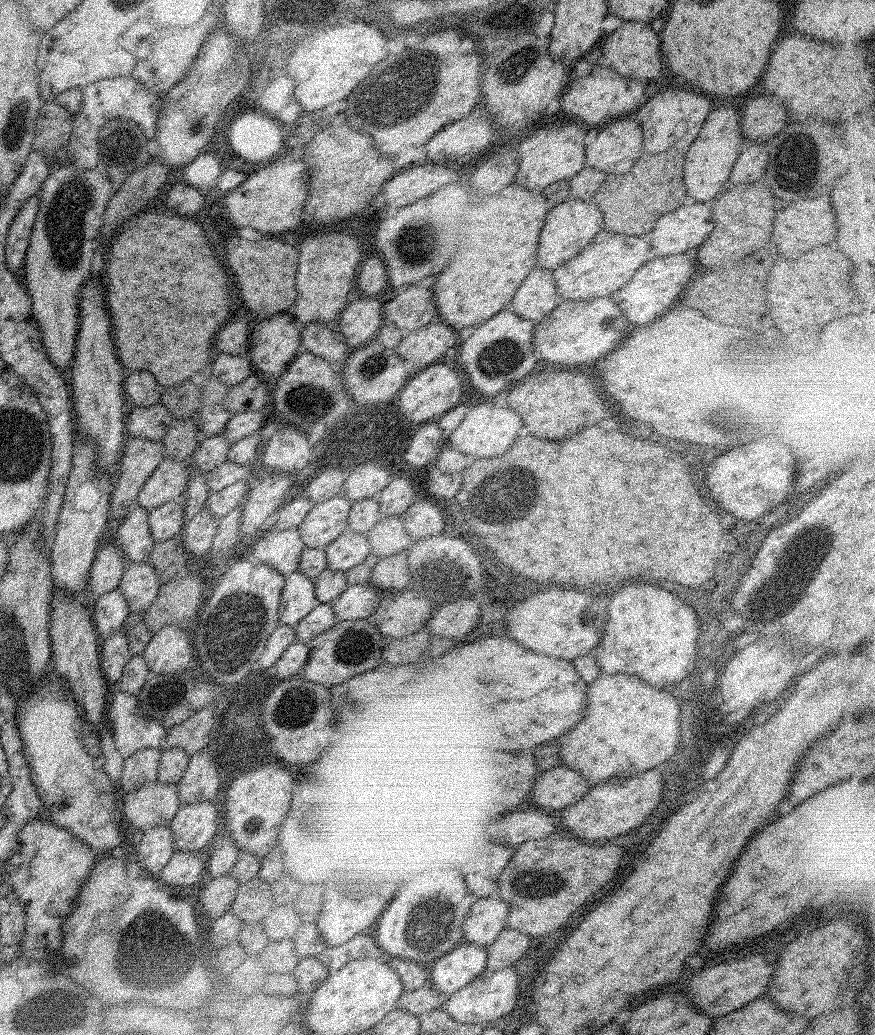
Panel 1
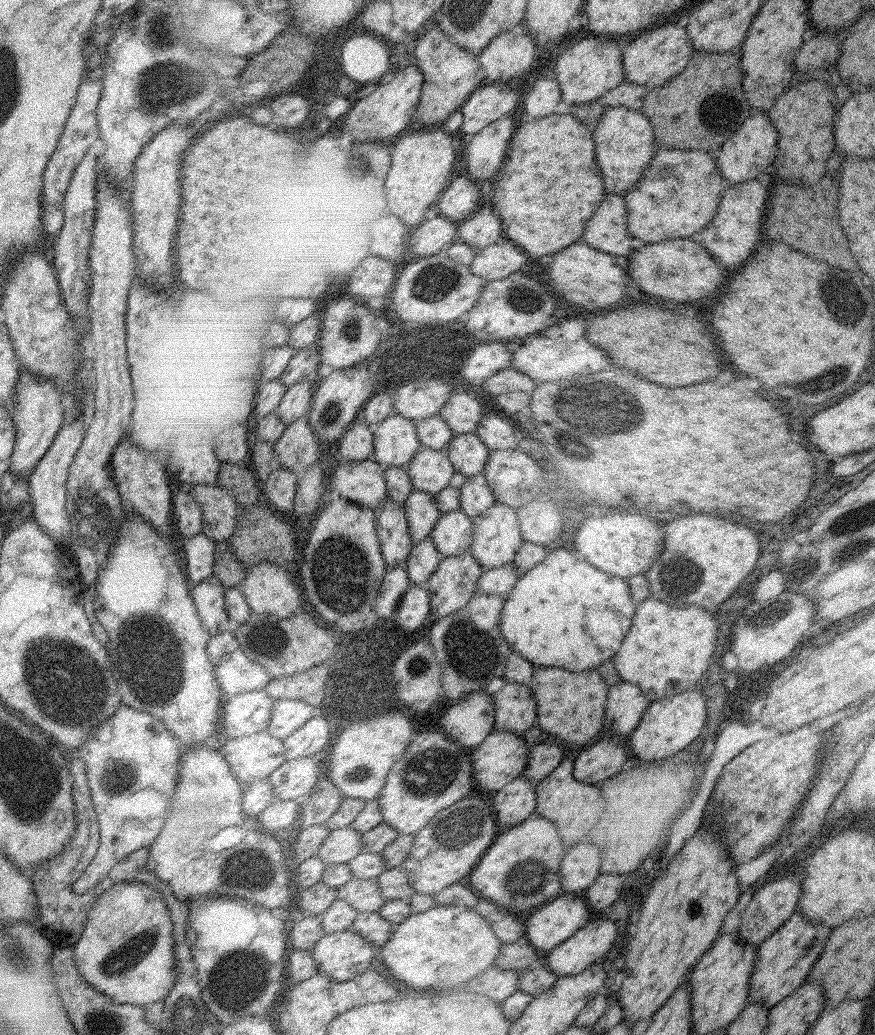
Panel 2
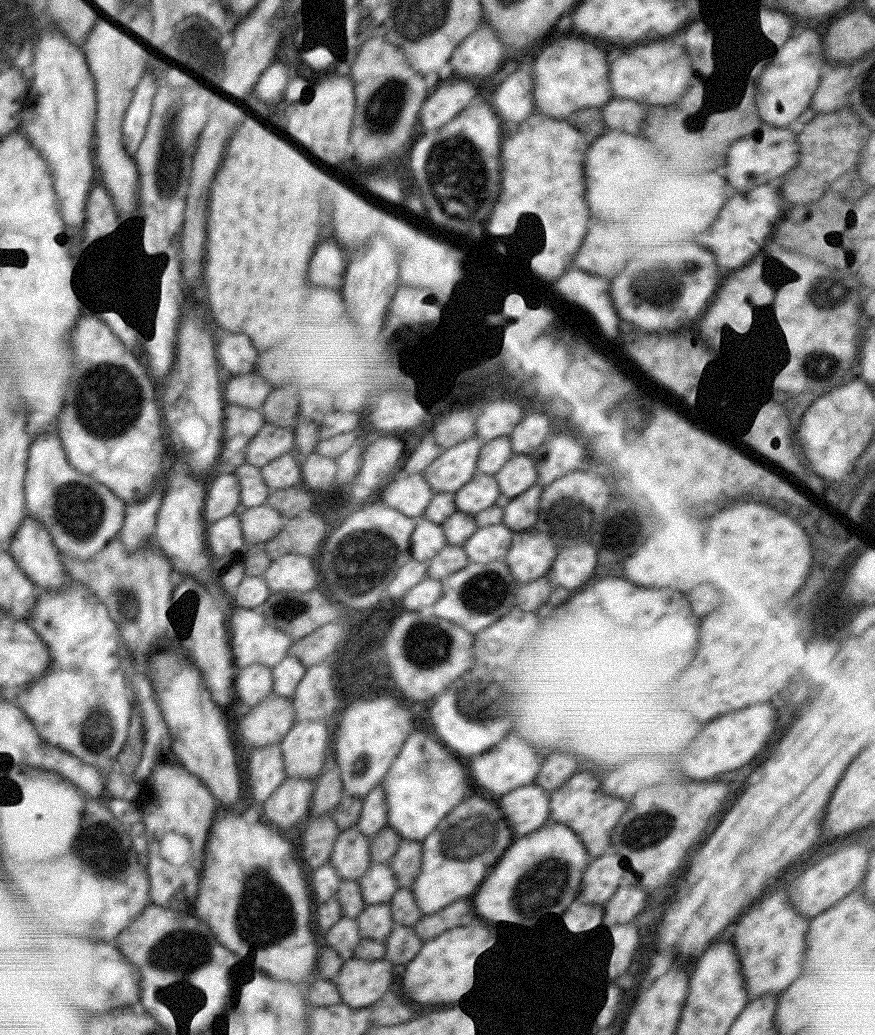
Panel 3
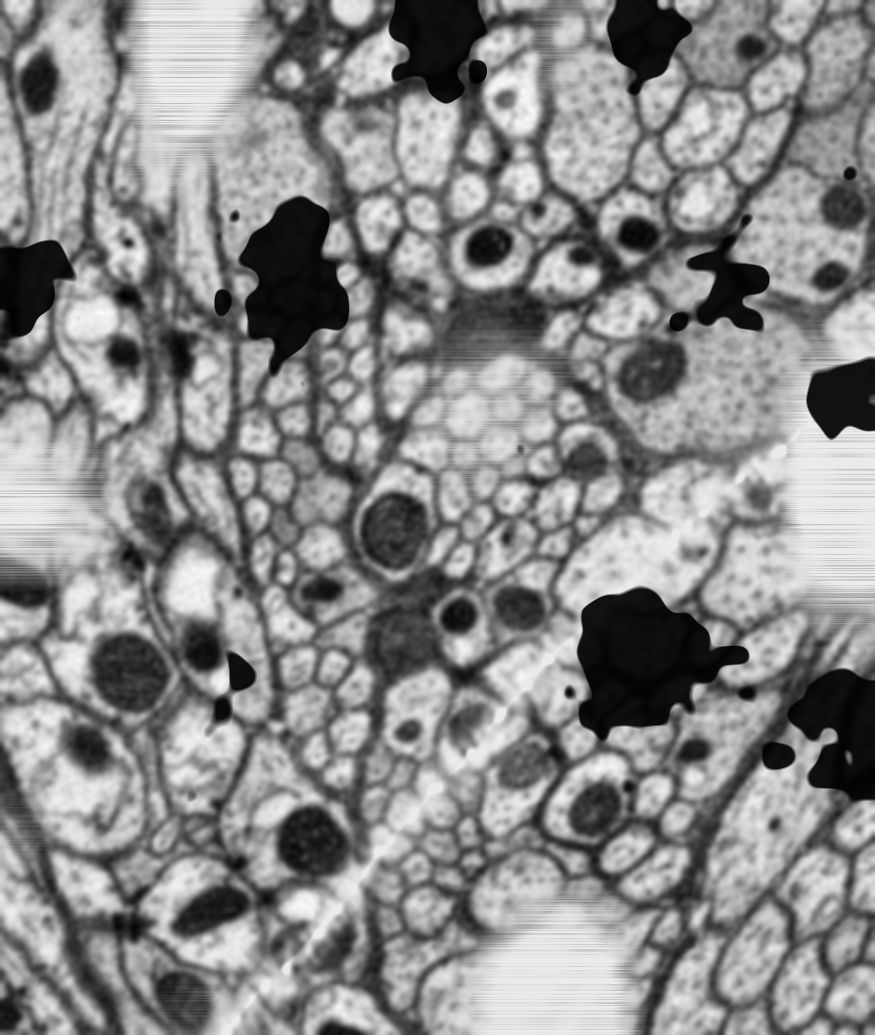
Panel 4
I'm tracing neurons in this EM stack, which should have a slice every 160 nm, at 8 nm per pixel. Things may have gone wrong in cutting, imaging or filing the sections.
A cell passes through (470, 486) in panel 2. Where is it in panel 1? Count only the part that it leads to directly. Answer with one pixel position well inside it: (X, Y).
(391, 574)

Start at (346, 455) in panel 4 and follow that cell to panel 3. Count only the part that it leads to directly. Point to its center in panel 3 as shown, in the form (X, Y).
(318, 473)

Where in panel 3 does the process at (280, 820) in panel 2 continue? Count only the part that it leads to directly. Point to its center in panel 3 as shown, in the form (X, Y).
(291, 802)

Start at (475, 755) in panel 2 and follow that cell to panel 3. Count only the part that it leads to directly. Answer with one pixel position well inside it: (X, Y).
(515, 764)

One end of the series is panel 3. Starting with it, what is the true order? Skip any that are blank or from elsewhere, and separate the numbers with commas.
3, 1, 4, 2

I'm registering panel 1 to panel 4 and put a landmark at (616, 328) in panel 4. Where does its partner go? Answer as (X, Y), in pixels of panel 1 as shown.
(467, 442)

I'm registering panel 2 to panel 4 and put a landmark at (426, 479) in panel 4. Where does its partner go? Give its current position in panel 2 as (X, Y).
(370, 515)

